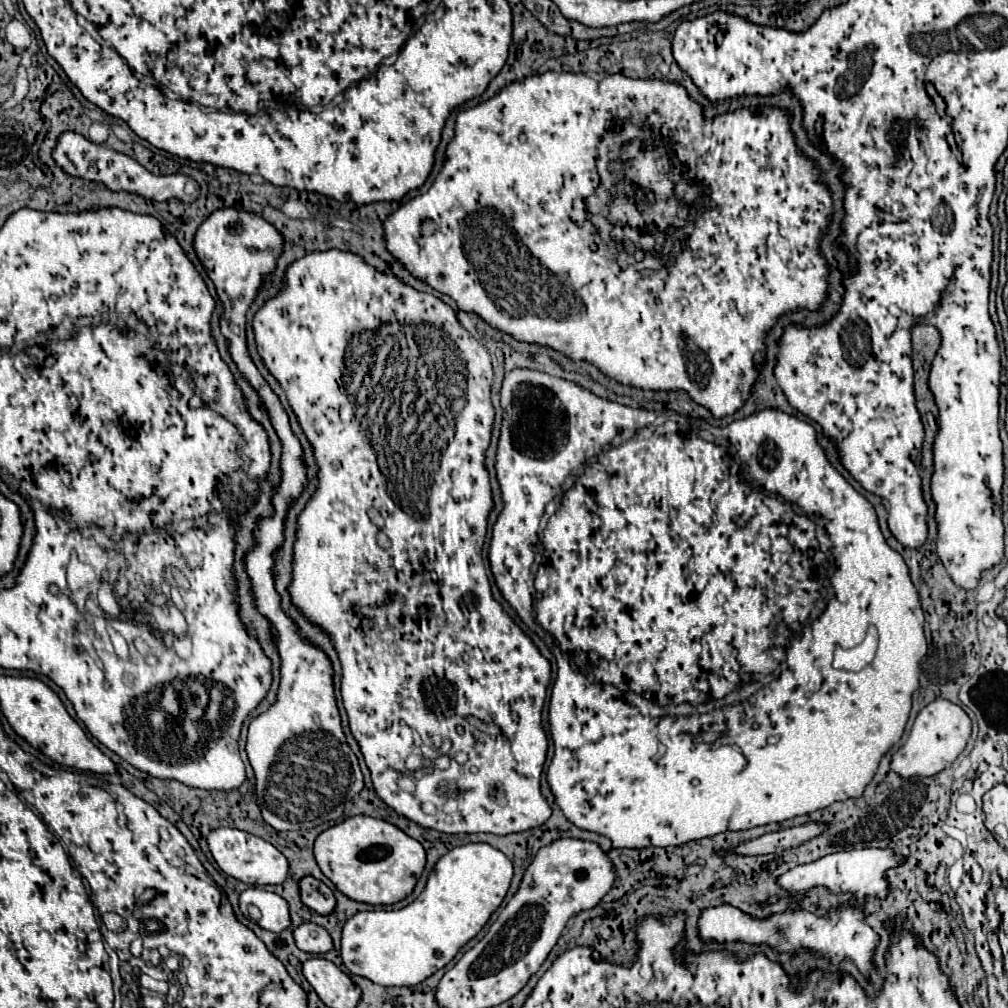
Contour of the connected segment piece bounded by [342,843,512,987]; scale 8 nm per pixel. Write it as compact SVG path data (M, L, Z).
M468 843L454 847L444 857L438 859L436 867L428 875L428 883L424 887L422 897L414 903L392 909L392 911L362 911L346 921L342 929L342 961L352 975L360 975L370 979L382 987L396 987L396 985L418 985L438 969L446 967L456 953L476 937L490 915L500 907L510 887L512 877L512 863L510 859L494 849L488 843Z

